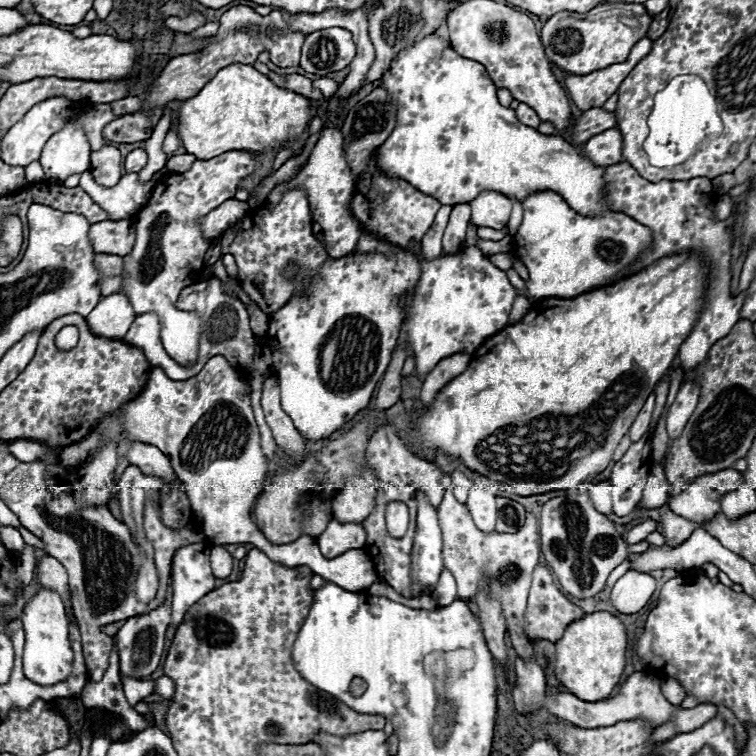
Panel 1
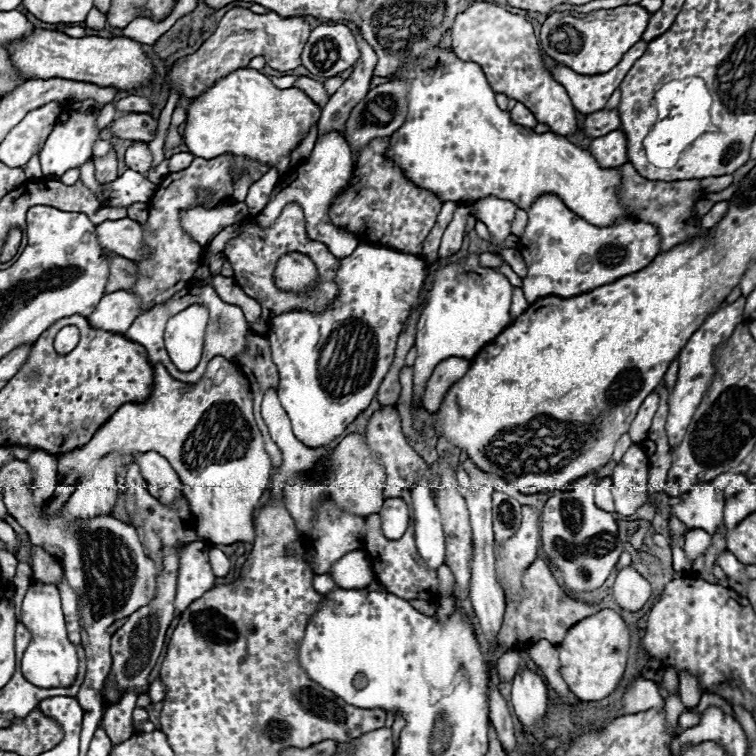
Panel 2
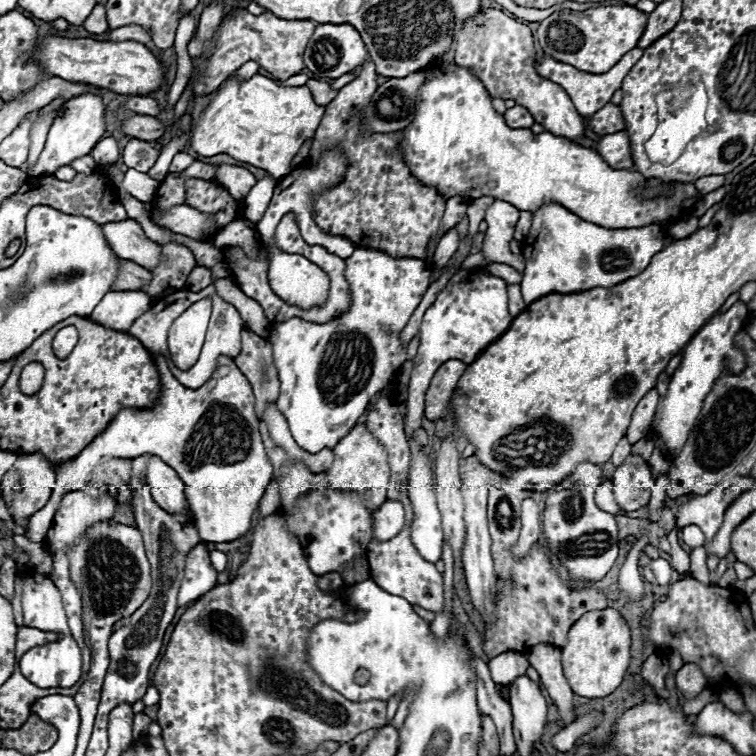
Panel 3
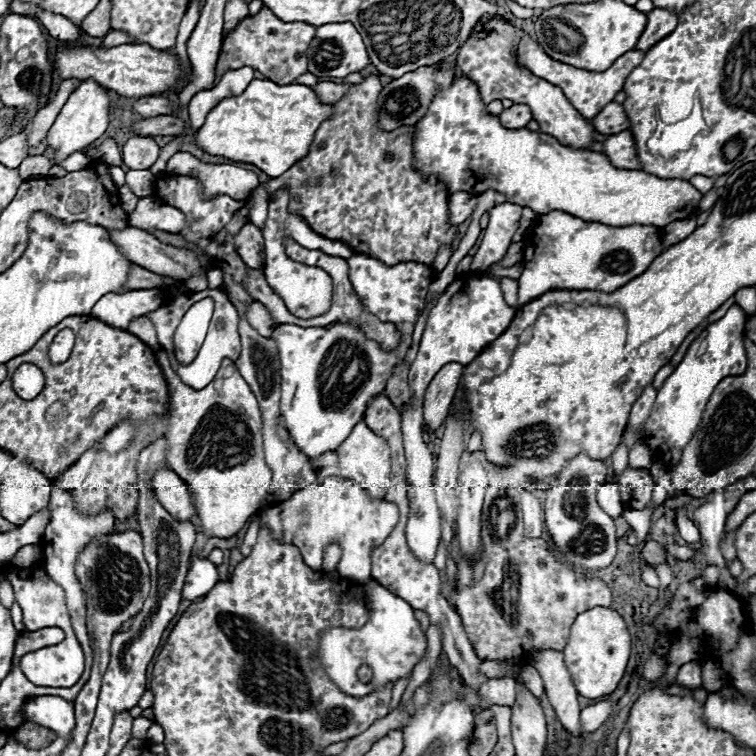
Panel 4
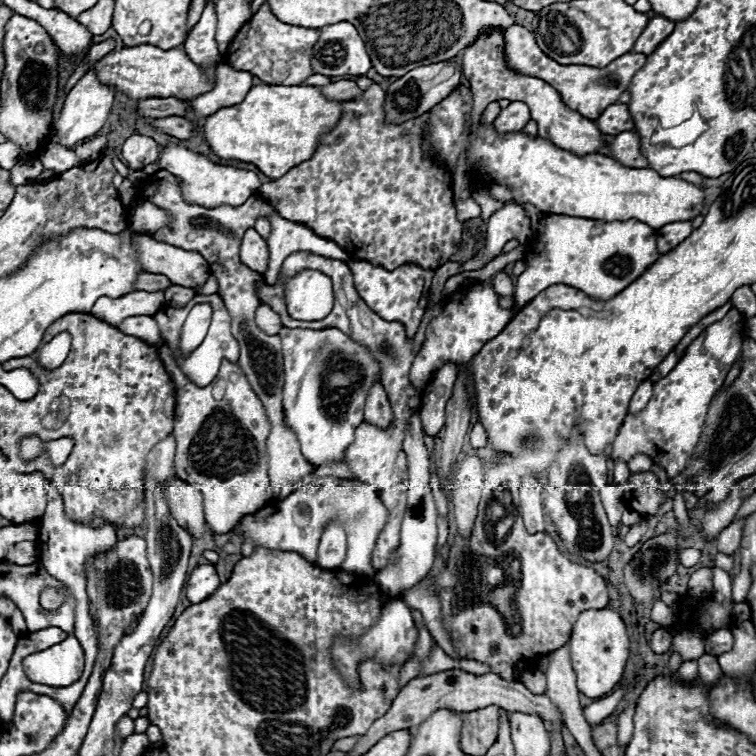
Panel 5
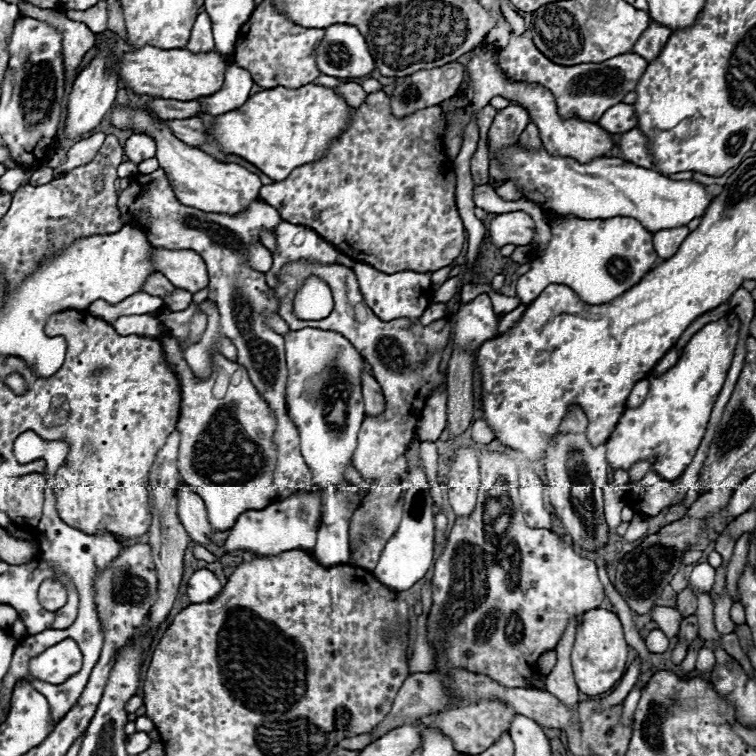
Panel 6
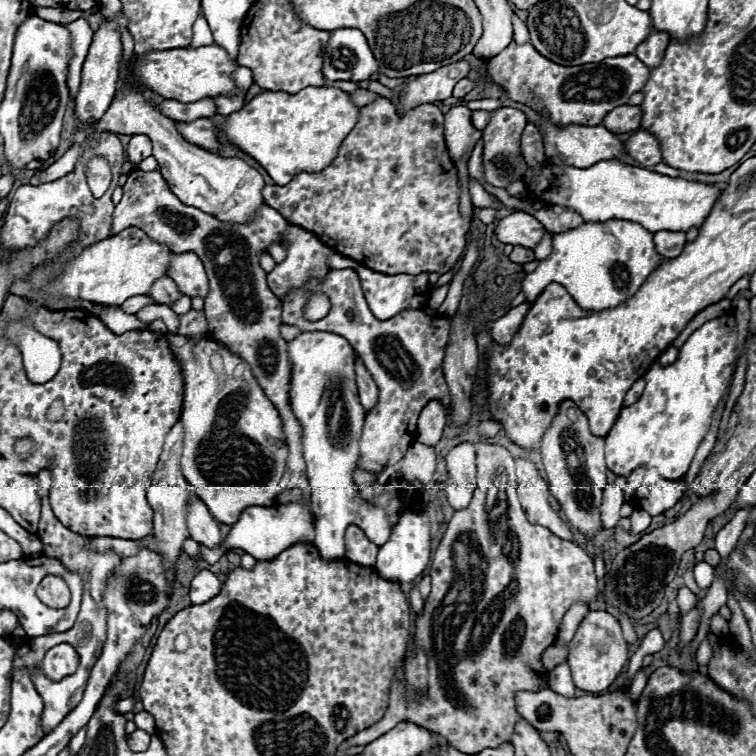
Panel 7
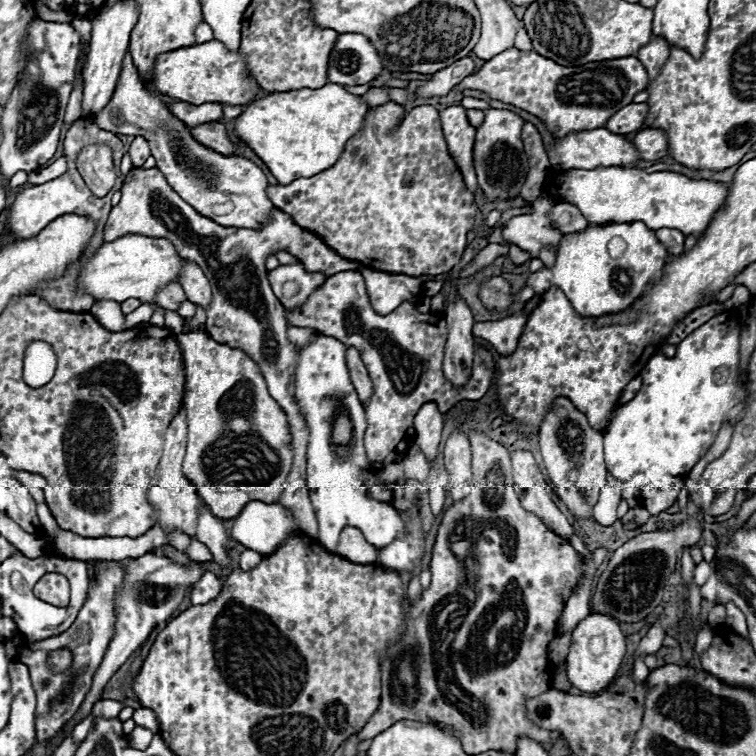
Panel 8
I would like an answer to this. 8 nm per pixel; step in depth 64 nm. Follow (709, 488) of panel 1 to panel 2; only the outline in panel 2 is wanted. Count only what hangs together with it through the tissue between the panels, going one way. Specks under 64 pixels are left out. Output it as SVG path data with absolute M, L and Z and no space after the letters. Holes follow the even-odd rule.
M742 474L718 476L708 484L700 484L682 496L682 502L674 506L678 520L688 528L702 528L710 536L722 524L722 508L728 498L748 488L748 480Z

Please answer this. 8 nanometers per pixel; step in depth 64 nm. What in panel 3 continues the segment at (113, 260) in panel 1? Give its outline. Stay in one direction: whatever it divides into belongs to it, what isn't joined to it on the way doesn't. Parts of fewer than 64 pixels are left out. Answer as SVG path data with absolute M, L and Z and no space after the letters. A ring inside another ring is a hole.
M122 260L122 268L118 272L118 280L114 282L114 290L140 290L150 280L152 280L152 274L146 268L130 260Z

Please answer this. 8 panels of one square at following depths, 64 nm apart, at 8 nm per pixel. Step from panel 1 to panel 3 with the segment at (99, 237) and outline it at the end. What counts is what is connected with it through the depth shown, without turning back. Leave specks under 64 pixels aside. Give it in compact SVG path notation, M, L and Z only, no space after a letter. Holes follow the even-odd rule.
M128 218L114 224L102 224L102 230L108 244L122 260L134 260L150 270L162 262L162 248L144 234L138 222Z

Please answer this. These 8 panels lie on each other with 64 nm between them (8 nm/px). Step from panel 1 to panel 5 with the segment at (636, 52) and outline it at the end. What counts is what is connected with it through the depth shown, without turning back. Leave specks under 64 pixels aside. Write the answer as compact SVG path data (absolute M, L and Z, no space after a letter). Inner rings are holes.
M510 26L506 30L506 46L504 46L504 54L506 54L506 64L510 70L524 74L524 76L532 76L532 78L540 78L544 82L548 82L550 86L554 86L562 98L562 102L570 108L580 112L584 118L588 120L596 120L610 104L616 104L620 94L624 90L628 90L632 76L646 64L646 56L644 54L622 54L616 60L612 60L606 68L594 68L594 66L562 66L554 60L550 60L538 46L536 40L532 36L532 32L528 32L522 26Z

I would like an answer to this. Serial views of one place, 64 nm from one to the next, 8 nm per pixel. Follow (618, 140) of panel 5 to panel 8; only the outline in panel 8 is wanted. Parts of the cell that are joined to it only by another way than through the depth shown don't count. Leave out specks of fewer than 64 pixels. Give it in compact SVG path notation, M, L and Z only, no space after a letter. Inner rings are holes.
M646 128L636 134L634 146L638 148L642 160L652 162L668 154L668 136L660 128Z

